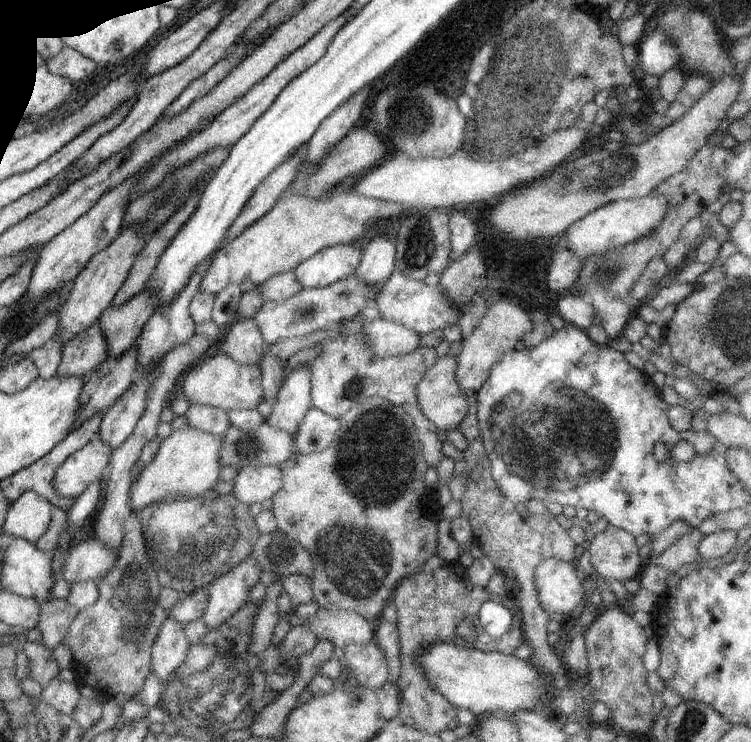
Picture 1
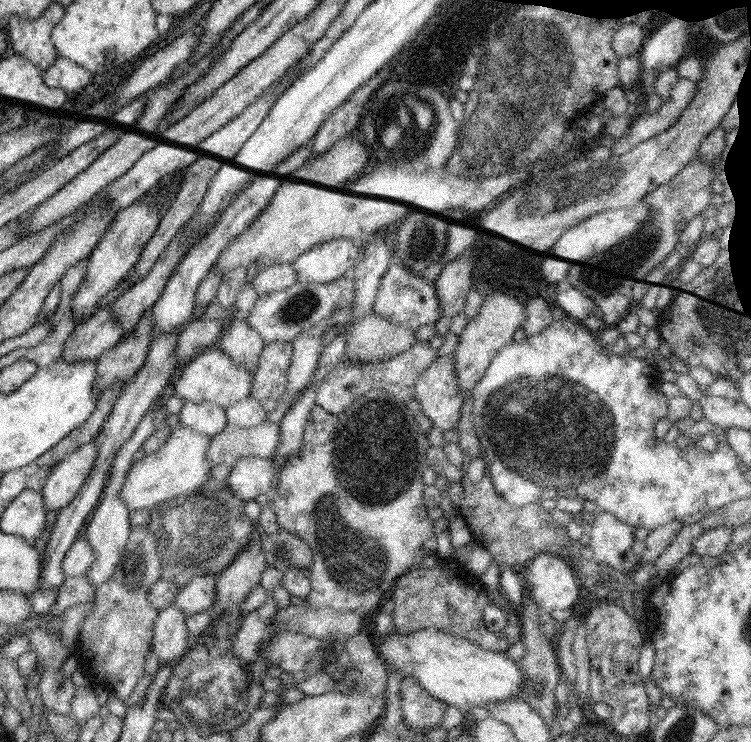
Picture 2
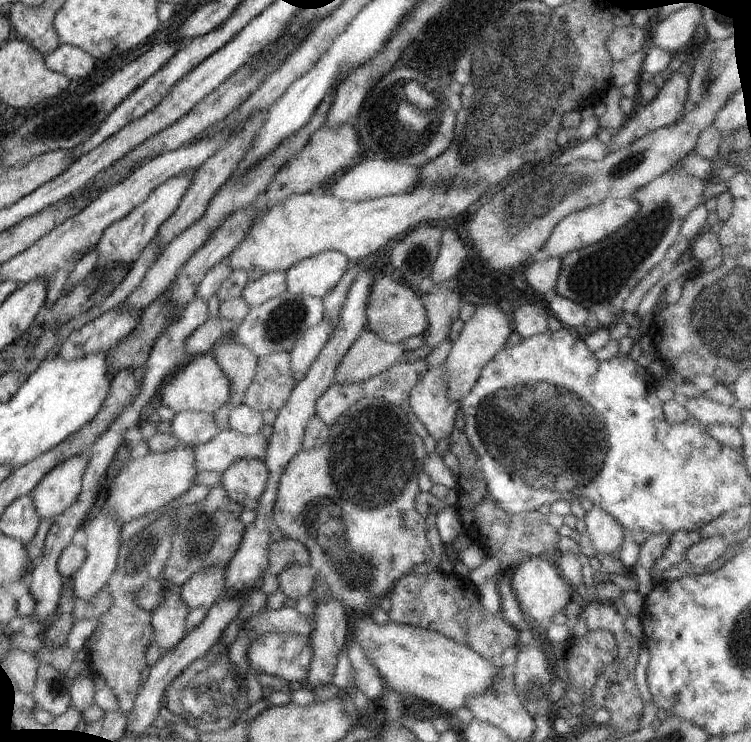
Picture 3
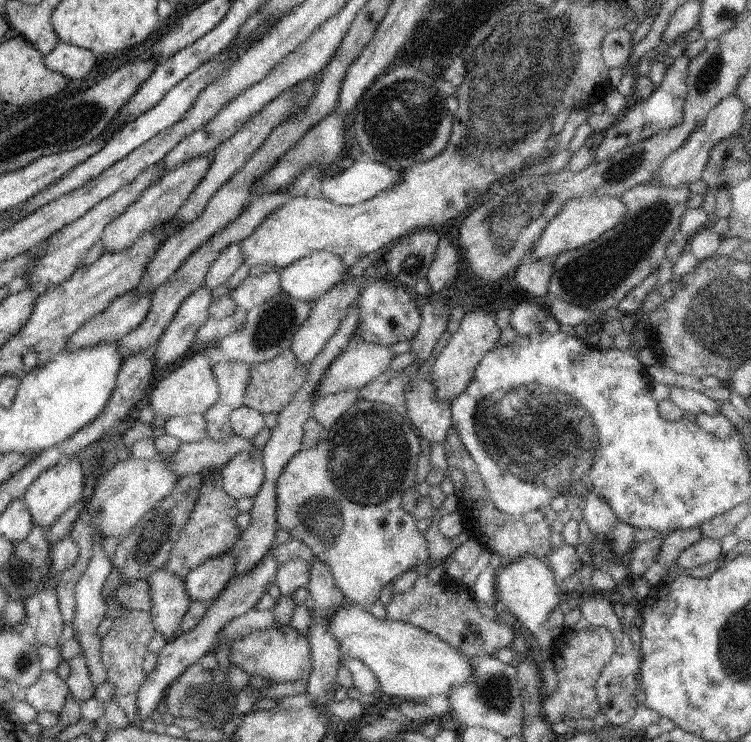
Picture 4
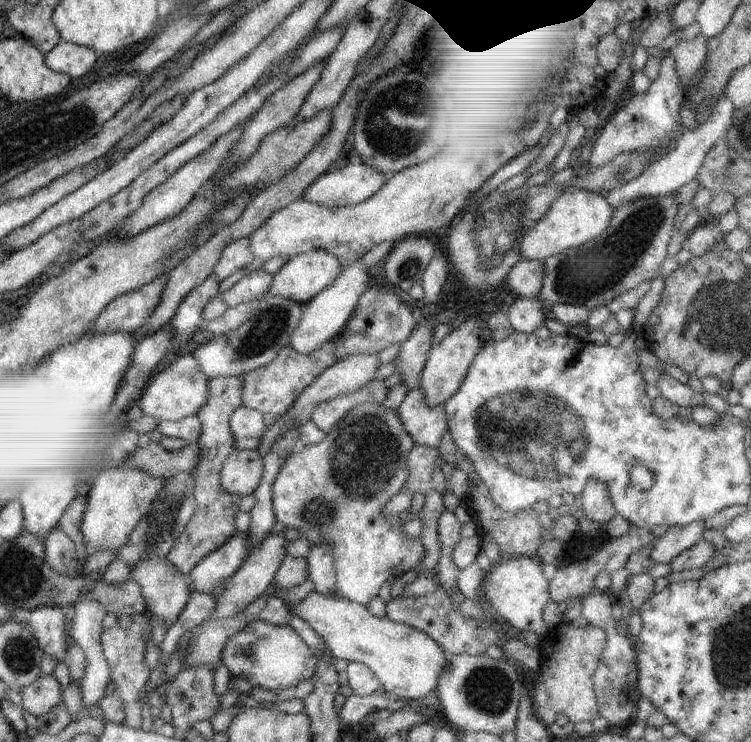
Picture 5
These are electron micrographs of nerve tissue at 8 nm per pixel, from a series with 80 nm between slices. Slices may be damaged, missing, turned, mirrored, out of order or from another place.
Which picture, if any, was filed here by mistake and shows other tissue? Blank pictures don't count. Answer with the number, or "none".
none

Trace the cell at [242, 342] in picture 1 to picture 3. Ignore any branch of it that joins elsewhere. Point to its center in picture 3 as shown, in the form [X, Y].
[238, 364]

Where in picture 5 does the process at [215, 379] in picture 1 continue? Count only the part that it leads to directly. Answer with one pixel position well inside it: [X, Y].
[178, 393]

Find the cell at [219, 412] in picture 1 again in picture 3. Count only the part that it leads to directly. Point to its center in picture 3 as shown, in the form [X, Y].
[197, 428]

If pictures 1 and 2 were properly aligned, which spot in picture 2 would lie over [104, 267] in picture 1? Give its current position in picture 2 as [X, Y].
[107, 258]

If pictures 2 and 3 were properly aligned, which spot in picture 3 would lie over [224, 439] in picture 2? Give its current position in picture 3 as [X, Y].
[222, 444]

